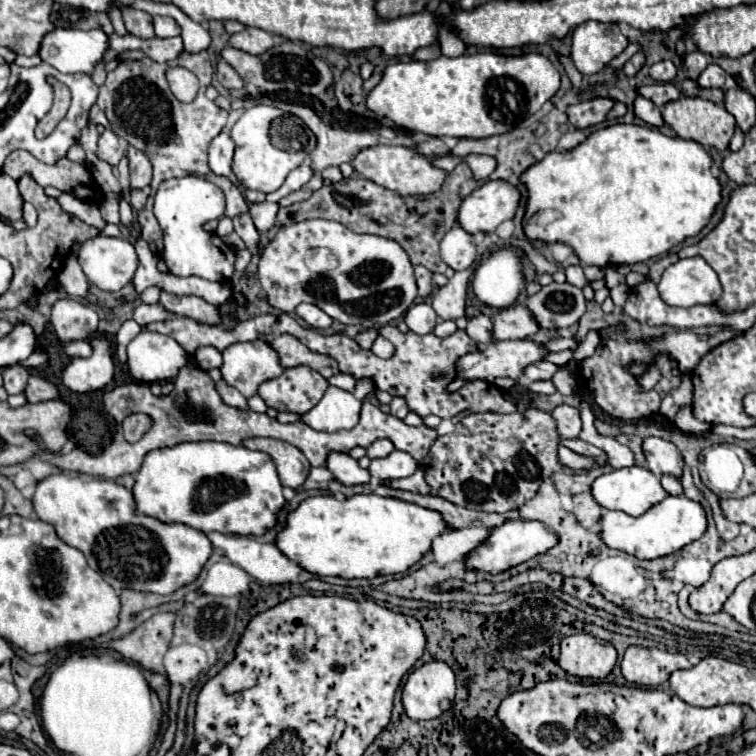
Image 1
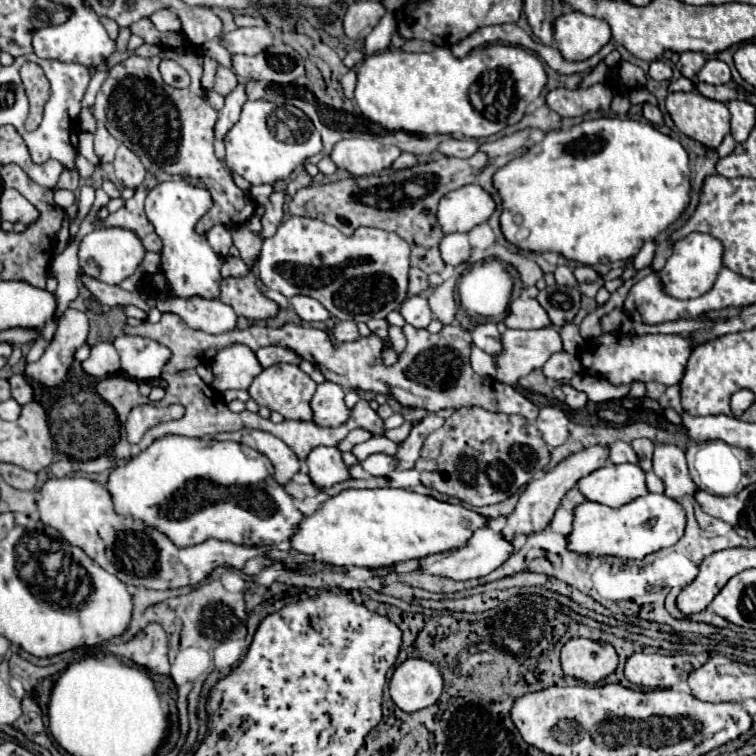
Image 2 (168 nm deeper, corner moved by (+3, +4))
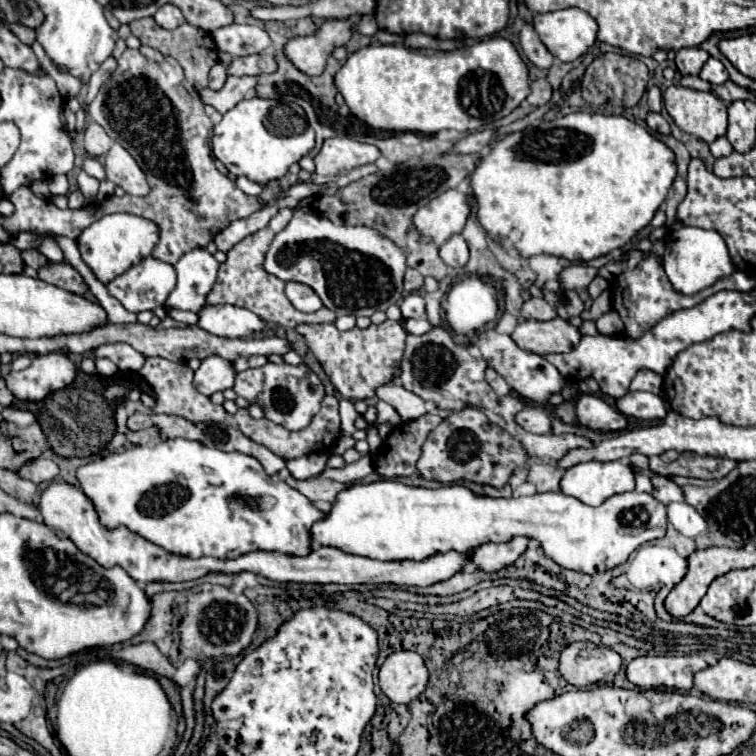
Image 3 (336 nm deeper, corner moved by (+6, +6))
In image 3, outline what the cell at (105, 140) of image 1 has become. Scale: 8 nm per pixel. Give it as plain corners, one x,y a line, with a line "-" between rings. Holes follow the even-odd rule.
91,122
85,132
83,132
83,138
85,138
85,150
89,152
89,156
93,158
99,158
99,156
105,156
105,152
109,152
109,148
113,146
113,140
107,136
107,132

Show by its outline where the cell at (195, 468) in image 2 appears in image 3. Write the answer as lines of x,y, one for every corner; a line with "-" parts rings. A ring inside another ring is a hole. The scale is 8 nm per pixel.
185,438
157,440
151,446
135,446
125,452
109,454
81,466
77,470
77,480
81,490
93,500
105,528
117,528
123,524
167,552
189,558
237,558
253,550
305,556
311,552
309,528
313,522
323,518
323,512
311,506
303,494
287,486
283,480
269,476
257,458
241,452
223,452

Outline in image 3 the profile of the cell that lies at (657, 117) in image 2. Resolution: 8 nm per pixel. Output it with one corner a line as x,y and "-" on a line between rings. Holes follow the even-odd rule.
649,112
645,122
647,122
647,126
649,126
651,130
655,130
655,132
659,132
659,134
669,134
669,132
671,132
671,130
669,130
669,124
667,124
667,120
665,120
661,114

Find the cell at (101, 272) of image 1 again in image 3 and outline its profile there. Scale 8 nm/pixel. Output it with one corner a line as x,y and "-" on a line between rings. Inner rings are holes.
107,214
93,222
85,232
77,238
83,262
91,268
95,278
103,284
109,284
113,278
127,272
133,264
139,264
147,258
157,244
157,228
153,222
133,216
133,214

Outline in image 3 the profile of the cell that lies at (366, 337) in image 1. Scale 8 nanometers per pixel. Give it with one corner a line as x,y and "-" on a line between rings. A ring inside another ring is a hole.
281,210
275,218
271,218
271,222
263,230
243,238
237,246
233,246
227,252
227,262
219,266
217,284
209,292
207,304
233,304
233,306
239,306
239,308
247,308
253,314
261,316
261,320
265,320
269,324
283,326
283,328
295,328
297,324
333,324
337,320
335,312
331,312
329,308
321,308
313,314
297,312
285,296
285,282
271,276
271,274
267,274
261,268
261,260
267,252
269,242
273,240
273,236
277,232
281,232
285,228
285,224
289,224
291,218
293,218
293,210

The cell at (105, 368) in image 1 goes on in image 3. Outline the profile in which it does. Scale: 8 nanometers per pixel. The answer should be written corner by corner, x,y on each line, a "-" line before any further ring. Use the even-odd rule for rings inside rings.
95,358
95,366
101,376
113,376
117,372
117,366
109,358

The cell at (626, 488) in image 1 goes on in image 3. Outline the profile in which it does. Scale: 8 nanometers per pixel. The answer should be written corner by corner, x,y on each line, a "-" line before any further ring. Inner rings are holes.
627,460
583,462
569,470
561,480
561,492
589,506
603,504
609,496
635,490
635,472

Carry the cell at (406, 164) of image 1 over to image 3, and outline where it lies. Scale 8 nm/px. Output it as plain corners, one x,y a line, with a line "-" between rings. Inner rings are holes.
349,135
327,138
321,152
315,156
317,170
313,174
313,182
329,182
357,166
371,164
377,158
381,158
381,150
373,144
361,144

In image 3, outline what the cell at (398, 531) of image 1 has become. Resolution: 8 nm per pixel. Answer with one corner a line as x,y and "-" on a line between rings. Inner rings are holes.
379,480
371,484
355,484
341,490
331,510
311,526
311,540
321,546
339,548
349,554
375,558
375,560
423,560
441,552
467,552
485,542
507,542
513,536
529,536
541,542
545,554
561,564
585,574
595,574
623,564
633,550
649,540
663,538
667,530
667,506
651,494
625,492
607,498
601,506
593,508
577,498
561,492
547,492
521,498
487,498
475,496
469,488
453,484
435,490
415,488
395,480

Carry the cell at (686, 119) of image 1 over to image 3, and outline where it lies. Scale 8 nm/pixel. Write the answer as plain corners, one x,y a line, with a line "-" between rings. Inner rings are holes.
669,86
663,94
663,104
683,132
707,144
727,132
727,106
713,92

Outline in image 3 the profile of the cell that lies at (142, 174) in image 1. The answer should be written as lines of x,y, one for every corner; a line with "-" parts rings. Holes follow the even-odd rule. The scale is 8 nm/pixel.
113,144
111,150
107,152
105,172
107,172
107,178
113,184
121,186
127,194
145,196
149,192
149,184
145,180
143,170
121,144

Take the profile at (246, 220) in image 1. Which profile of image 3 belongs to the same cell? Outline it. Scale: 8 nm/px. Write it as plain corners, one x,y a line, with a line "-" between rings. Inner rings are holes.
385,320
383,324
371,324
369,328
353,328
347,332
337,330
333,324
299,324
295,328
305,336
309,350
315,354
315,358
321,362
323,370
327,372
329,380
335,384
337,392
343,398
363,400
375,396
375,388
381,384
391,382
395,368
399,366
399,360
403,356
405,348
405,336
407,332
399,322

